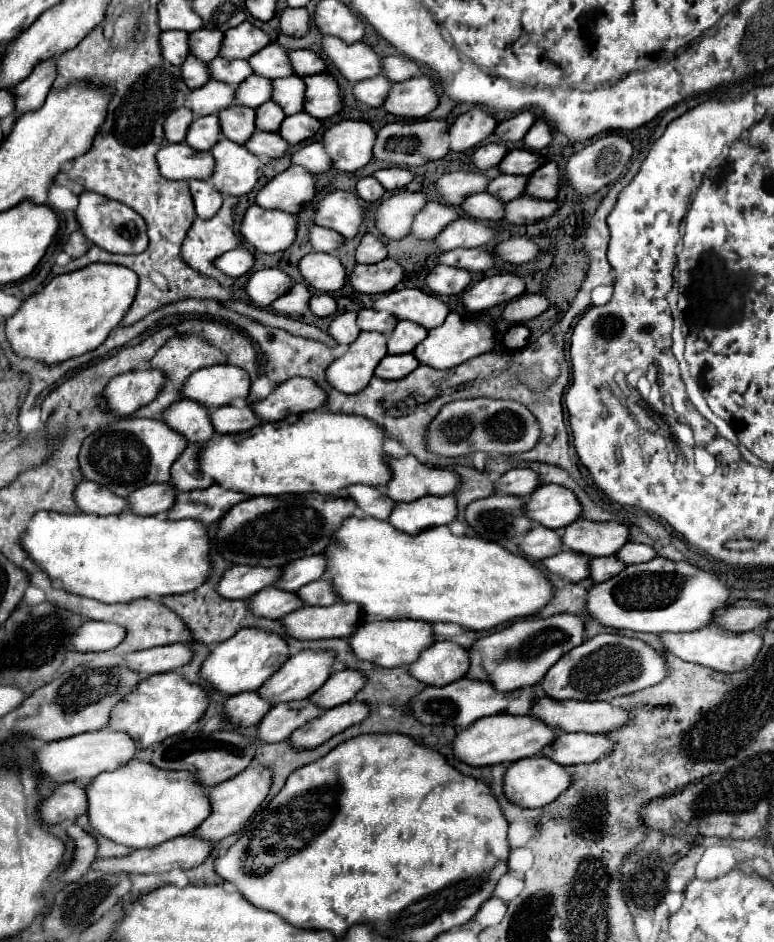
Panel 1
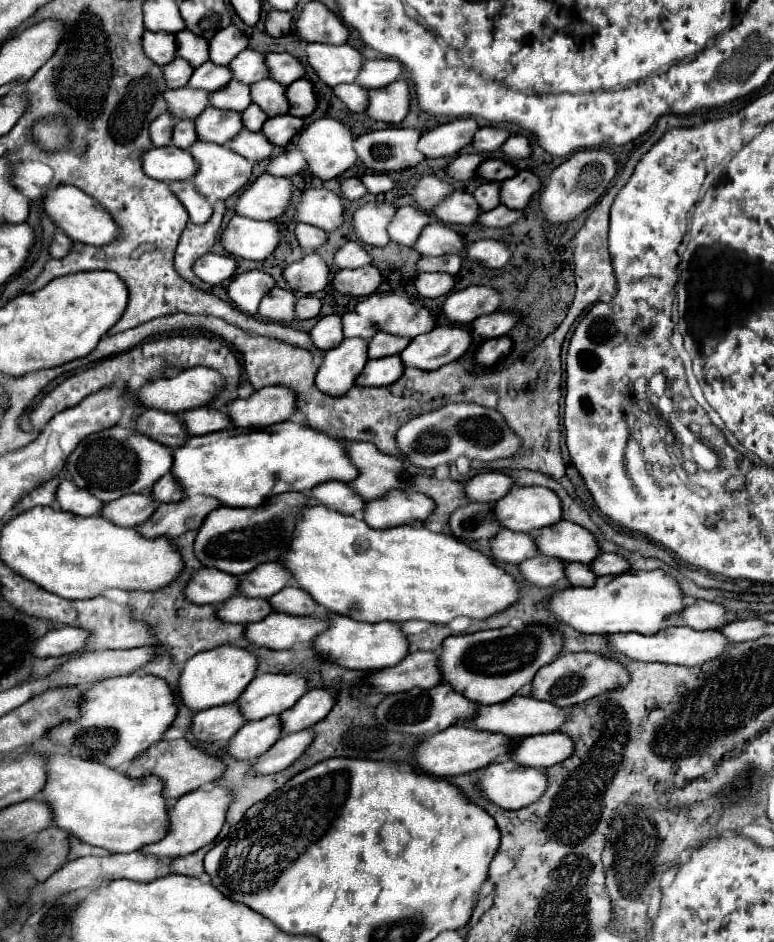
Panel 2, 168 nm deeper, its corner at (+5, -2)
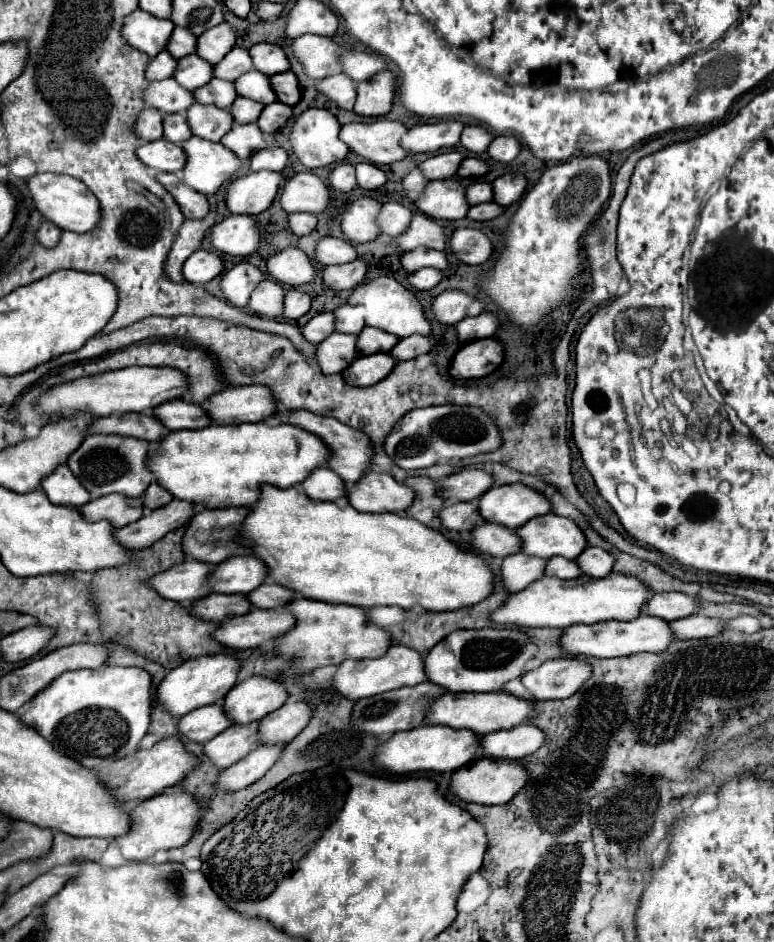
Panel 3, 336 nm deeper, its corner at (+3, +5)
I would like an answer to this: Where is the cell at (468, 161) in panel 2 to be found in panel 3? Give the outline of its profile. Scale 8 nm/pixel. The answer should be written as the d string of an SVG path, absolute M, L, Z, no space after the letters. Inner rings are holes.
M451 150L451 152L443 152L437 156L427 158L423 164L419 164L419 168L423 170L423 174L427 174L427 180L443 180L443 178L453 178L457 176L459 164L463 162L465 154Z

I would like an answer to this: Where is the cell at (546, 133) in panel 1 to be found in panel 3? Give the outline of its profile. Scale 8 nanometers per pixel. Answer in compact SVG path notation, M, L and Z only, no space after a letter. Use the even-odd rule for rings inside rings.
M499 134L499 136L495 136L495 140L487 148L489 156L493 160L497 160L497 162L511 162L511 160L515 160L519 150L521 150L521 144L511 134Z

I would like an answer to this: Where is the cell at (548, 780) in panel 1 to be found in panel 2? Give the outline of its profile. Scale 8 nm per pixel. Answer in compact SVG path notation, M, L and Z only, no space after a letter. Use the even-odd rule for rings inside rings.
M513 761L491 763L485 767L475 787L501 809L521 809L537 801L547 789L543 769L523 767Z

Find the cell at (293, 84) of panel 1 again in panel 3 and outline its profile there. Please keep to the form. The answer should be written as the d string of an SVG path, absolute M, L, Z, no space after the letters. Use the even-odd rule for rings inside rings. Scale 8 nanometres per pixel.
M251 70L251 72L243 74L243 78L237 78L235 88L237 88L237 94L239 94L239 96L251 98L251 100L261 102L261 104L265 104L265 106L277 100L275 94L273 94L273 90L271 90L269 76L259 74L257 70Z

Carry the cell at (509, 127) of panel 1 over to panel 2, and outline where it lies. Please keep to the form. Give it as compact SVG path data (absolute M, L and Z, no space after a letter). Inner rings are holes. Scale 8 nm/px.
M481 127L481 129L475 133L471 145L473 145L479 153L487 153L487 151L499 149L501 143L505 143L507 137L509 137L509 133L503 131L503 129L497 129L497 127Z

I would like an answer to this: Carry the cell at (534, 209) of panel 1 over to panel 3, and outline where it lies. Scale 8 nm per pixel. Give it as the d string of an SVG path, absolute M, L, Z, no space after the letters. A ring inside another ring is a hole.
M495 202L477 204L477 206L471 206L471 208L469 208L469 214L467 214L467 218L485 222L485 220L493 220L493 218L501 216L501 214L503 214L503 210L505 210L505 208L503 208L503 206L499 206L499 204L495 204Z

